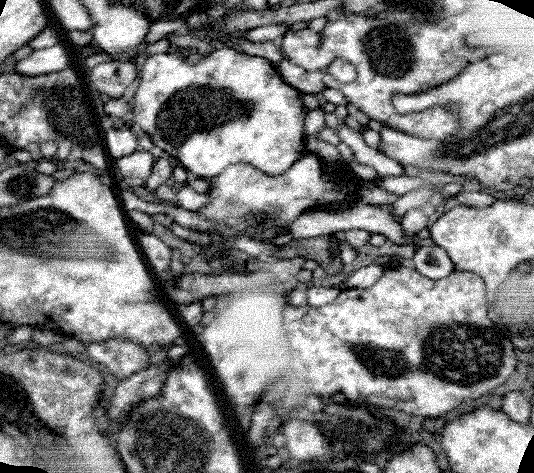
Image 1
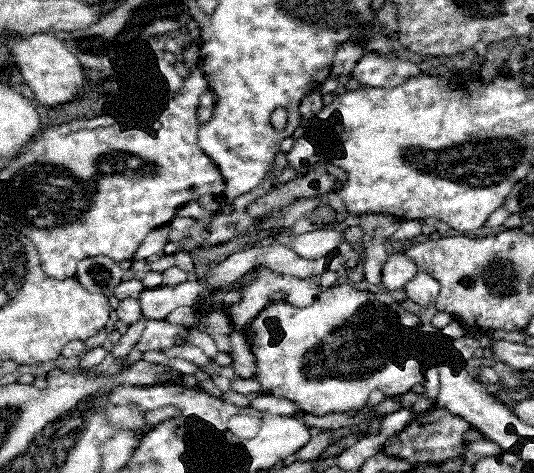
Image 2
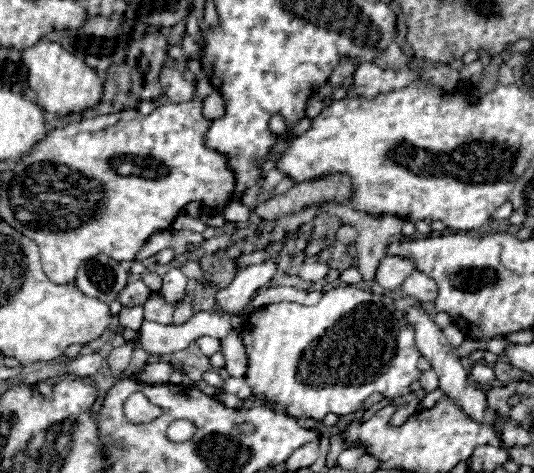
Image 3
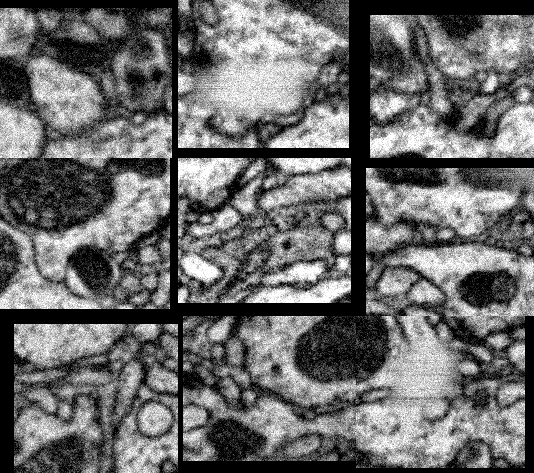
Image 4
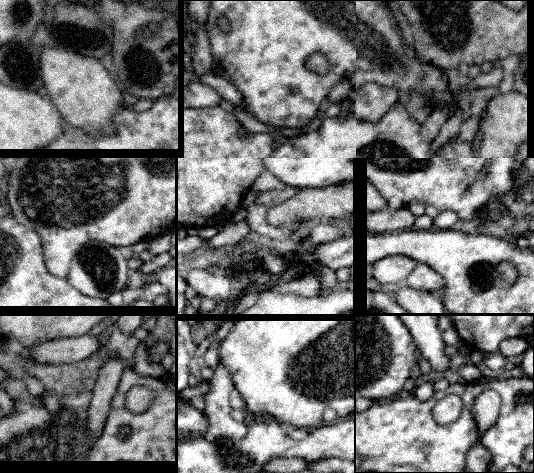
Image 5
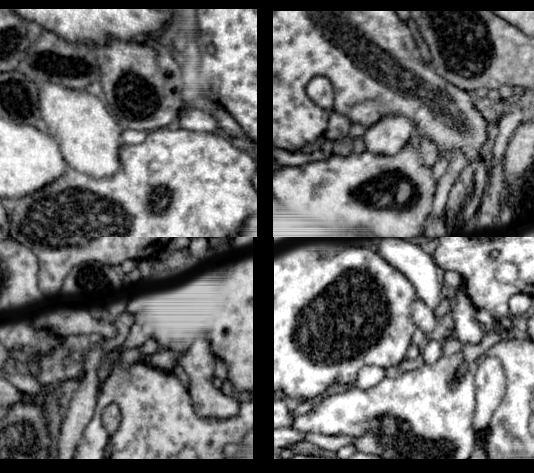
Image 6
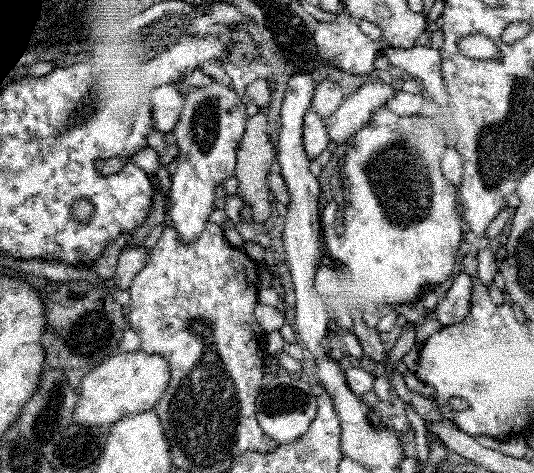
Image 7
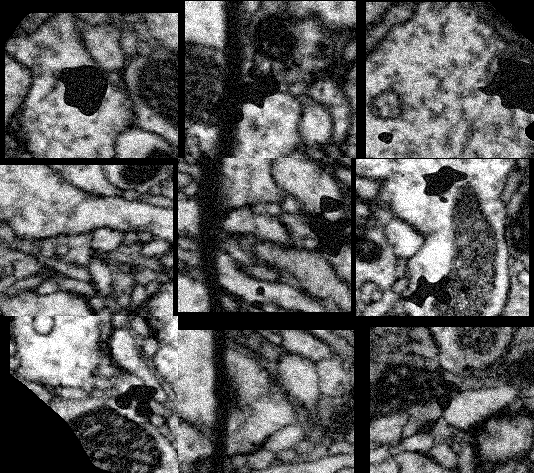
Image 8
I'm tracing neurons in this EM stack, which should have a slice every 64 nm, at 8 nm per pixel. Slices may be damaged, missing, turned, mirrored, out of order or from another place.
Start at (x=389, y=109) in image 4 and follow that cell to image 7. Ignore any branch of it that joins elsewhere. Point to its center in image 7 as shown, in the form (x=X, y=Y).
(x=168, y=104)

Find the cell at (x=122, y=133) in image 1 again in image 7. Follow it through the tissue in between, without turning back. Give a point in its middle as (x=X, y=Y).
(x=327, y=98)

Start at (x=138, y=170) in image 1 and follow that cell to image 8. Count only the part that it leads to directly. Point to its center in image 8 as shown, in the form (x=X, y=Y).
(x=311, y=348)

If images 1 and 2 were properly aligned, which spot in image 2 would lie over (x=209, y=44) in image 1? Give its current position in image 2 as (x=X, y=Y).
(x=376, y=407)

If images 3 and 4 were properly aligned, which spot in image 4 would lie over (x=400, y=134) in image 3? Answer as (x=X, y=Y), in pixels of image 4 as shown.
(x=413, y=148)

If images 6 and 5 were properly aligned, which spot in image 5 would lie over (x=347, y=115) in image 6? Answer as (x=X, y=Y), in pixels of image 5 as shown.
(x=345, y=89)

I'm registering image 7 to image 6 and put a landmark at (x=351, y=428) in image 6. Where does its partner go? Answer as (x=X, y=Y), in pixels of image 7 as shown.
(x=491, y=189)

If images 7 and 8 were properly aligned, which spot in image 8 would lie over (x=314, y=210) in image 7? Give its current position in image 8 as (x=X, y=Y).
(x=234, y=287)

